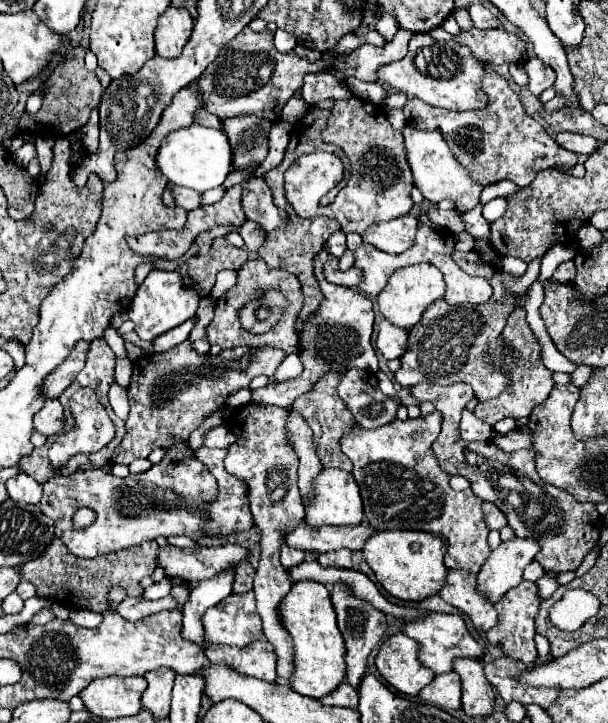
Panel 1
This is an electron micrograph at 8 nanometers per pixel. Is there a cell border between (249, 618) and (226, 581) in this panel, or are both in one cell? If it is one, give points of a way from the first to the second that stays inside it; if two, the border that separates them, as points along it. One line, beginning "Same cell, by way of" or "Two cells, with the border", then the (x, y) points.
Two cells, with the border (208, 644), (207, 639), (205, 639), (203, 615), (211, 607), (218, 605), (225, 597), (232, 593)

